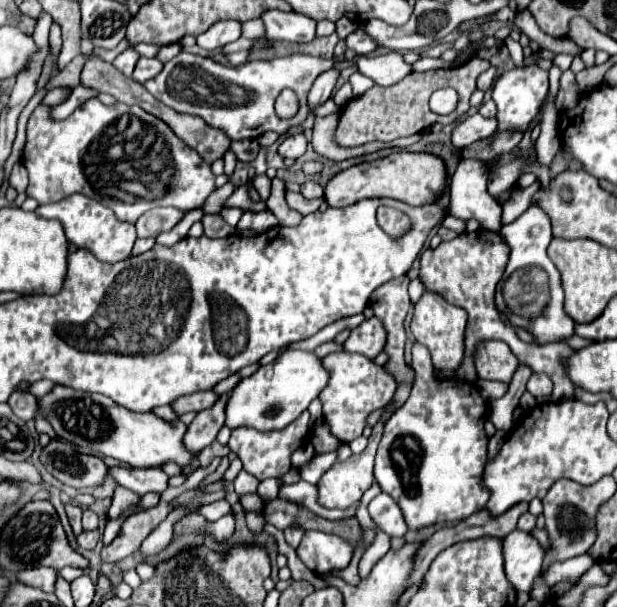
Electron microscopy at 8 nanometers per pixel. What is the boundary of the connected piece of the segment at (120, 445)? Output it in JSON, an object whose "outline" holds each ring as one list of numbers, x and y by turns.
{"outline":[[55,386,47,396,43,396,41,408,55,428,53,432,57,432,57,435,47,434,51,440,59,436,75,446,101,452,103,456,111,456,133,468,155,468,165,462,175,462,181,468,187,468,197,460,197,452,187,450,183,442,187,426,179,418,167,422,157,418,153,412,131,412,103,394,79,392,67,386]]}

